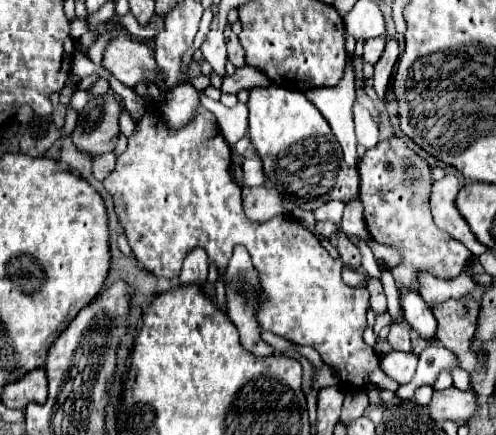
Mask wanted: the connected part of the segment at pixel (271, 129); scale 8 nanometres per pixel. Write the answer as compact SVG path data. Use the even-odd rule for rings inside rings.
M280 86L252 88L248 110L250 142L262 158L266 178L284 198L304 210L316 210L324 202L348 202L358 196L358 170L346 166L328 122L302 92Z

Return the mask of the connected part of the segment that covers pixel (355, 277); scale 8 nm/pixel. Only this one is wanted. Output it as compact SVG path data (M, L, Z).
M347 266L343 268L342 278L349 286L358 288L364 287L365 277Z

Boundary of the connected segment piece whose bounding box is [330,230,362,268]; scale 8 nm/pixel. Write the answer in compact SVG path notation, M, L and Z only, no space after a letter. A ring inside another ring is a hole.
M338 230L338 232L334 232L334 234L330 236L330 242L338 248L338 252L340 252L344 264L348 264L348 266L352 266L352 268L358 268L358 266L360 266L360 260L362 260L360 250L356 248L356 244L352 242L352 238L350 238L348 234L344 234L342 230Z

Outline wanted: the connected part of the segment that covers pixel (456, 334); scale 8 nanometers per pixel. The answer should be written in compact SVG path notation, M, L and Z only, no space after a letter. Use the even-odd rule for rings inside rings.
M472 296L460 300L446 300L432 306L432 314L438 322L436 340L448 348L460 362L460 368L466 372L474 370L474 354L470 350L476 322L478 322L480 304Z

